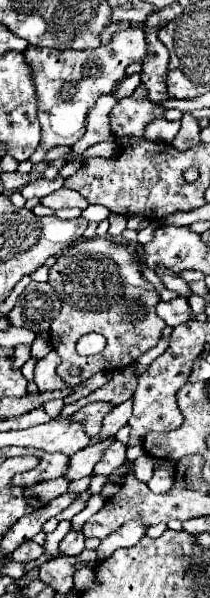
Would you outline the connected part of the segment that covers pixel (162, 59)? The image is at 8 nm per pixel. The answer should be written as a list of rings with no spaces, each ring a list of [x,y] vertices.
[[[144,27],[146,35],[148,35],[148,59],[144,59],[142,63],[142,83],[148,87],[148,97],[154,103],[164,103],[170,99],[170,95],[166,93],[166,75],[168,75],[168,49],[158,41],[156,33],[158,31],[148,31],[148,27]]]

